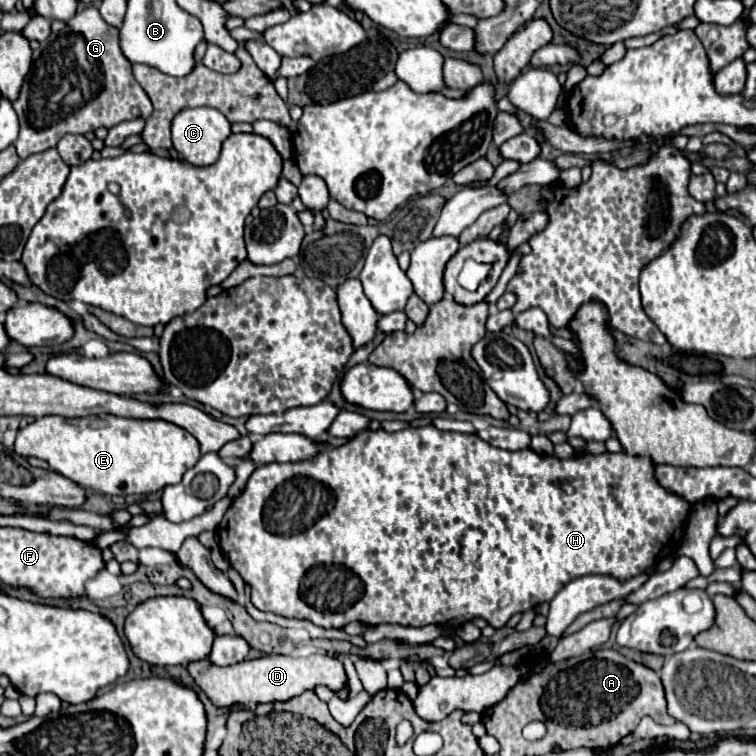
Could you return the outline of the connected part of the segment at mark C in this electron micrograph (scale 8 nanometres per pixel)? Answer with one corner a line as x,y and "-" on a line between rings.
189,107
175,115
173,125
171,125
171,135
173,135
175,151
185,161
189,161
191,165
197,165
197,167
205,167
205,165
211,165
217,161
221,143
231,135
231,123
217,109
211,109
211,107
193,107
191,109

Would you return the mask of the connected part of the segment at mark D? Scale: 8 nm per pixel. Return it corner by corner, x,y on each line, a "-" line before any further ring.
313,653
307,657
263,655
259,659
235,663
229,667
217,667
209,663
209,659
201,659
197,663
189,663
189,673
217,707
289,701
307,689
315,689
317,685
325,685
337,691
347,681
343,663
337,657
331,657
325,653

